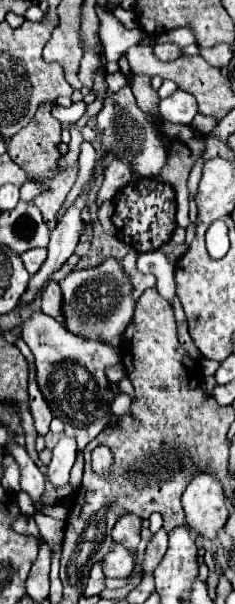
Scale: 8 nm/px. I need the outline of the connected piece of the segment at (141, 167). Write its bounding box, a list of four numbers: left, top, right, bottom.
[97,87,167,177]

